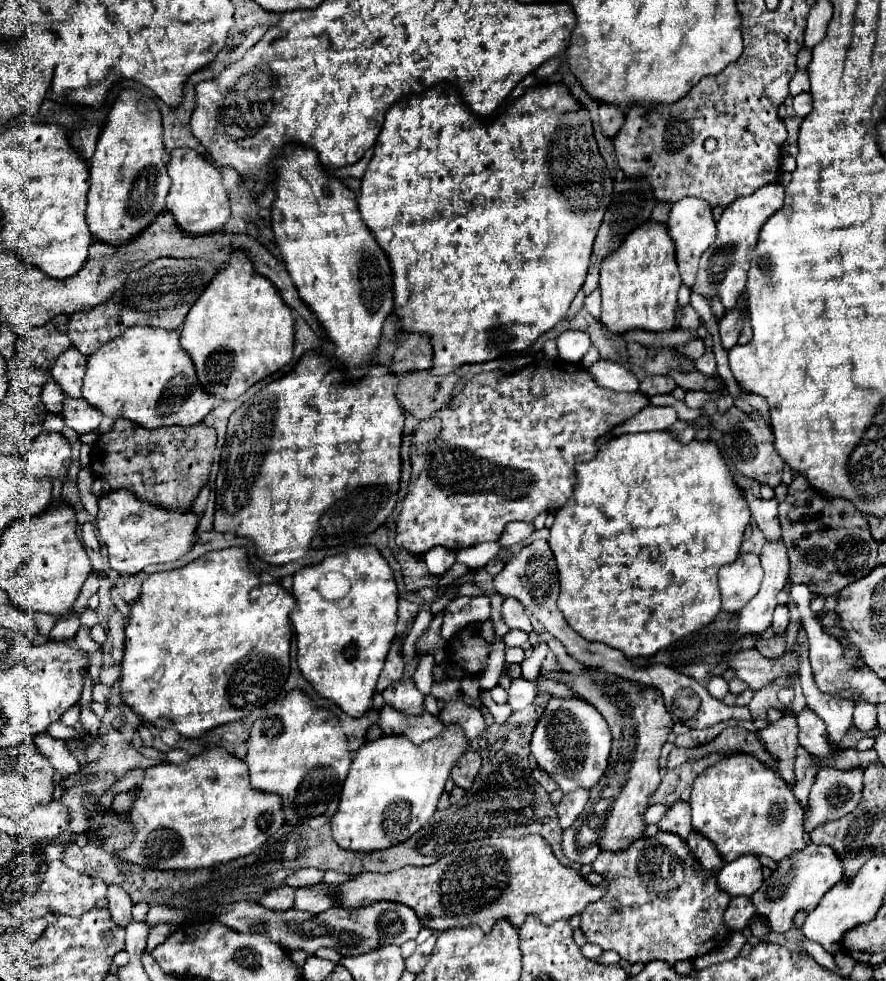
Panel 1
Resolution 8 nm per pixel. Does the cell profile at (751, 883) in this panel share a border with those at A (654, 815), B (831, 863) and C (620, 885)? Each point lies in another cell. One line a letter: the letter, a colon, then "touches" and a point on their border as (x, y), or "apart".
A: apart
B: touches (757, 889)
C: touches (719, 887)

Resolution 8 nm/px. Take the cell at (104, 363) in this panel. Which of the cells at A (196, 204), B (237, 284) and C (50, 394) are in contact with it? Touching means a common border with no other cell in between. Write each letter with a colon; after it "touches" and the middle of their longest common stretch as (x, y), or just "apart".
A: apart
B: touches (194, 367)
C: apart

